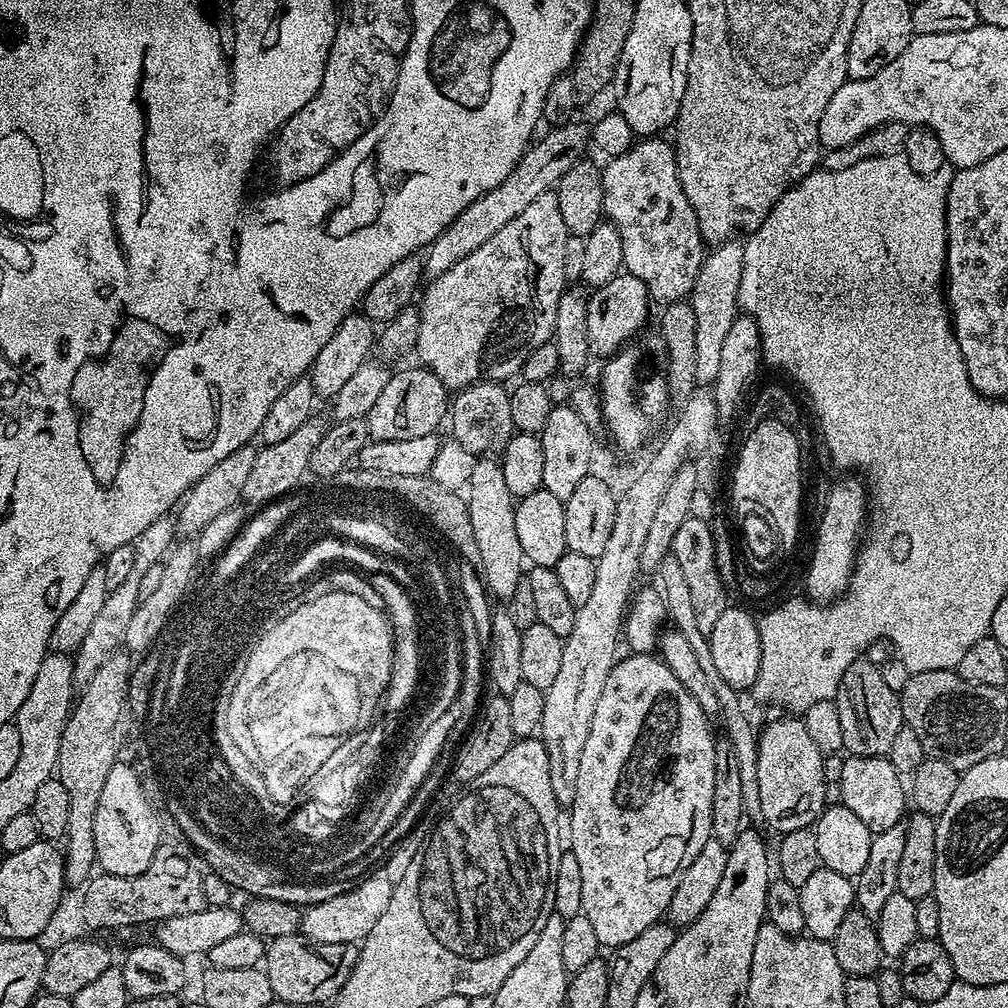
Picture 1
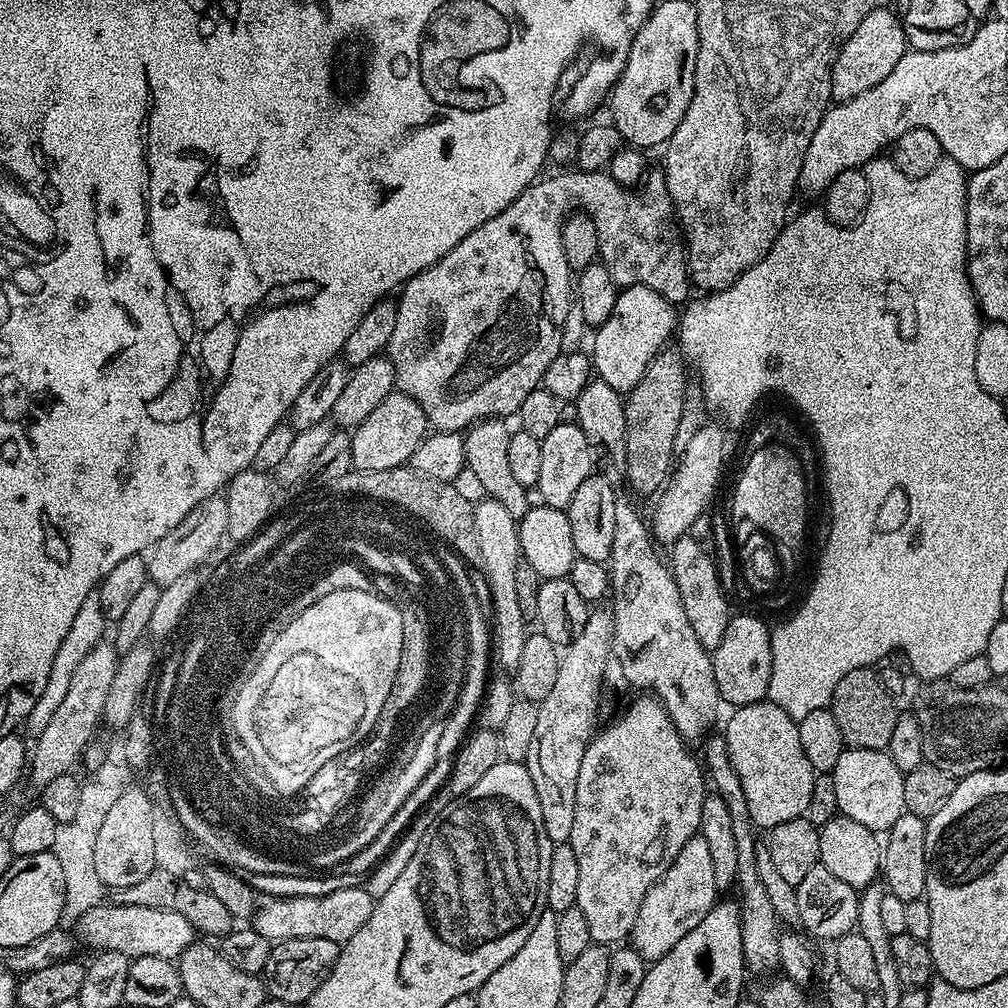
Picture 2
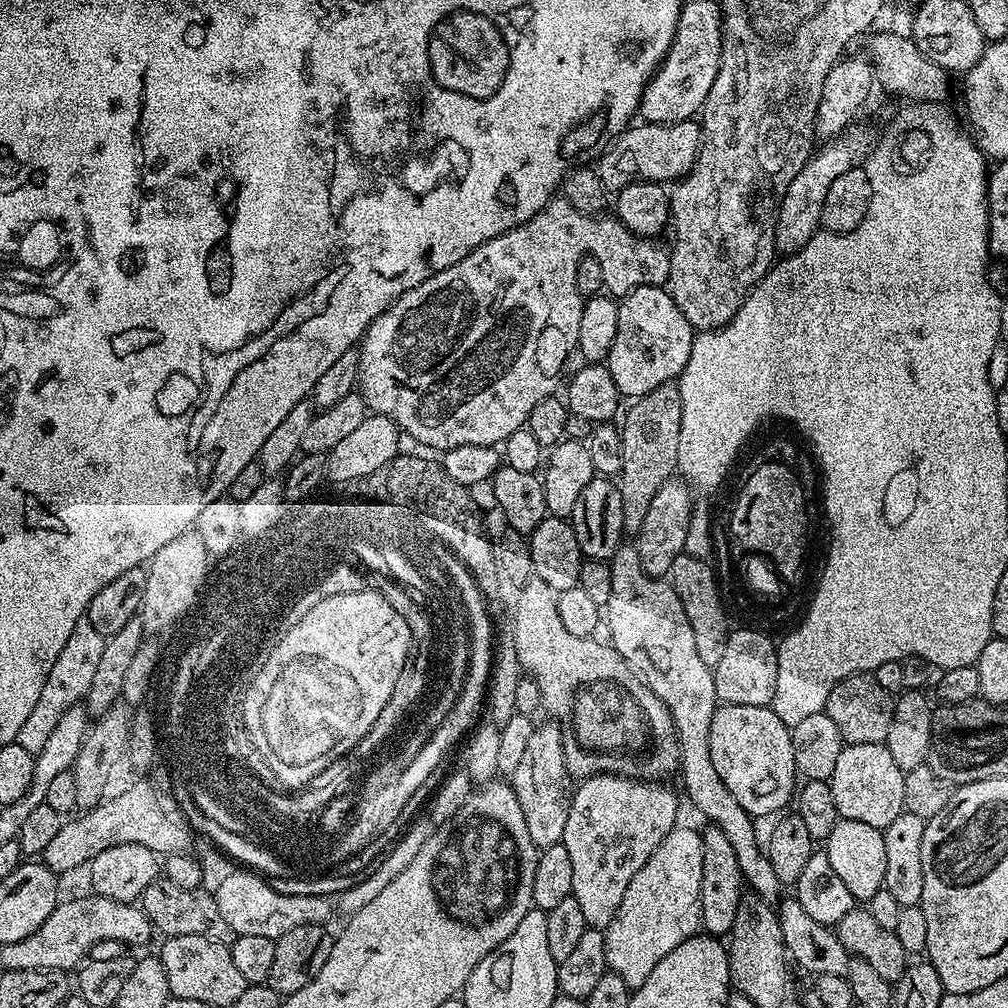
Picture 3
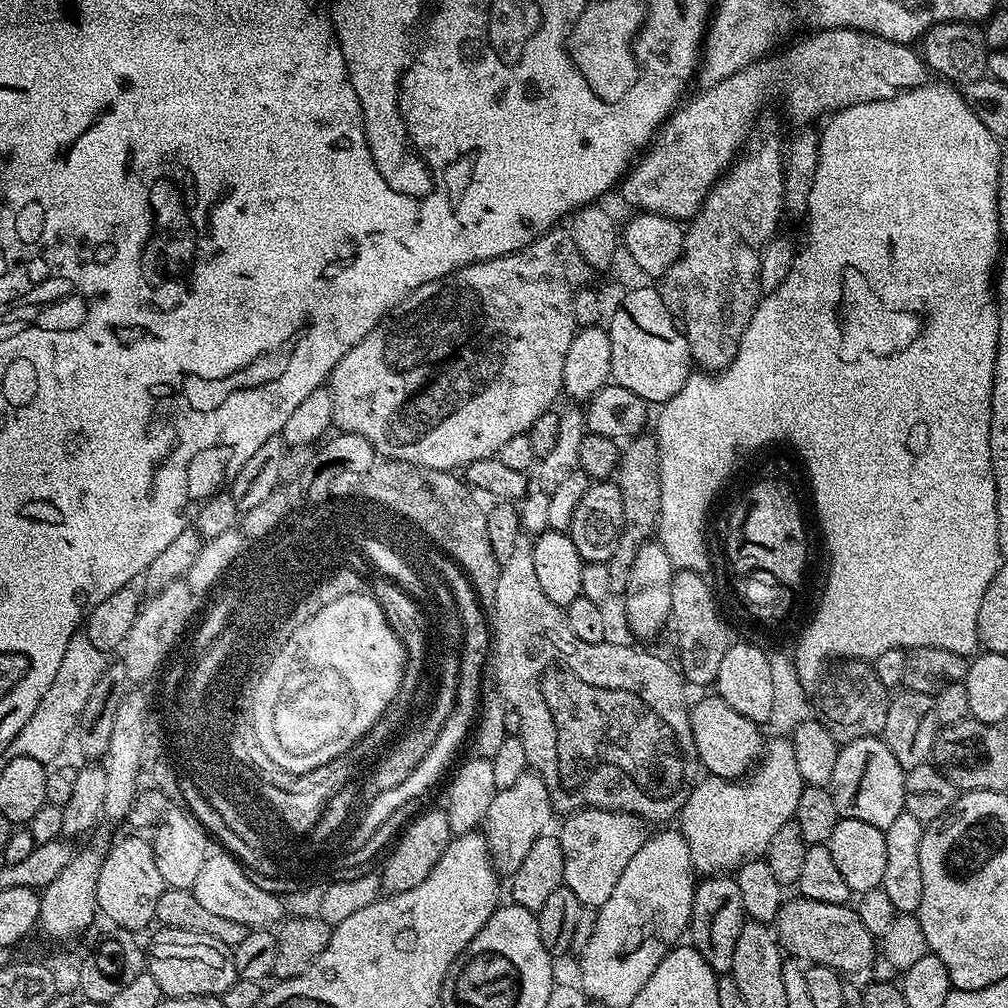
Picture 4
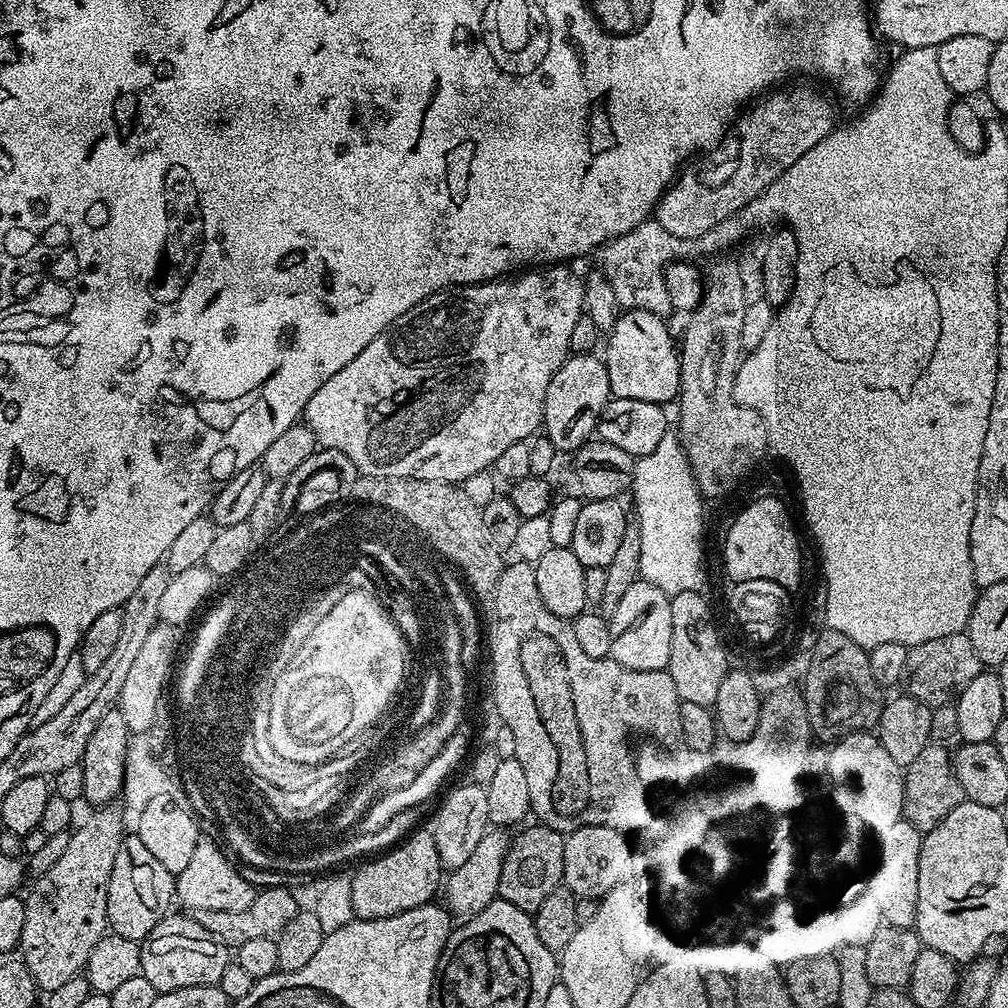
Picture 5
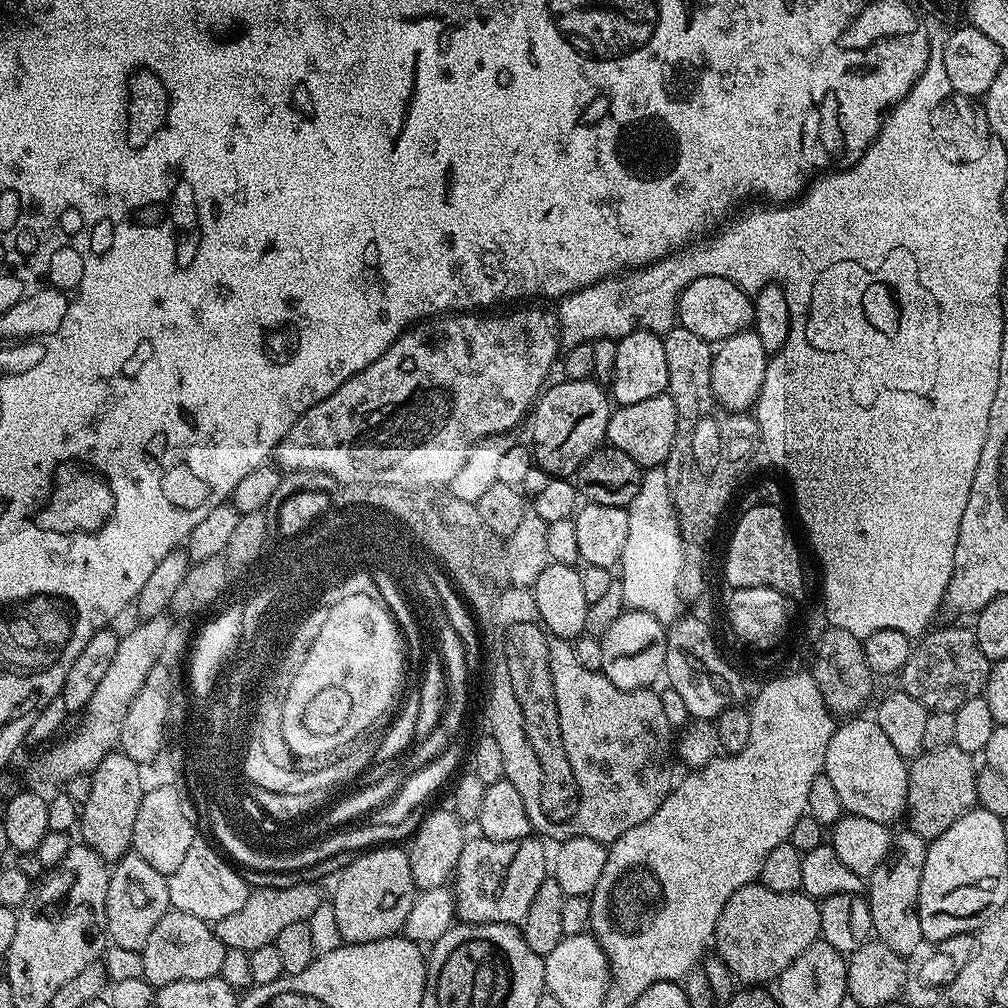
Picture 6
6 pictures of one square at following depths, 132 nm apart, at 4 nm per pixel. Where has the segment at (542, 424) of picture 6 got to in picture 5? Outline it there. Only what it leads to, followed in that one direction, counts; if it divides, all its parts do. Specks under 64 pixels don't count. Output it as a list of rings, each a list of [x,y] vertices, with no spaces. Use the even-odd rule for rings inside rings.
[[[569,355],[564,365],[554,374],[554,378],[550,378],[550,386],[546,386],[542,432],[555,446],[557,453],[575,453],[576,449],[593,439],[600,416],[611,396],[608,371],[599,355]]]

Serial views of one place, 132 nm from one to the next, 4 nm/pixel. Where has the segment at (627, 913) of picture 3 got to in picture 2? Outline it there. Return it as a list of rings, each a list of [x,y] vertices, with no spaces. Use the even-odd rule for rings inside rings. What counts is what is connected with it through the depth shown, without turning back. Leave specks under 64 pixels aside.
[[[696,833],[682,846],[678,858],[662,874],[662,878],[642,898],[642,910],[638,910],[638,918],[632,927],[631,947],[635,948],[645,962],[660,960],[670,950],[674,950],[677,942],[682,942],[706,914],[718,903],[718,889],[714,882],[714,865],[711,853],[707,848],[706,838]]]

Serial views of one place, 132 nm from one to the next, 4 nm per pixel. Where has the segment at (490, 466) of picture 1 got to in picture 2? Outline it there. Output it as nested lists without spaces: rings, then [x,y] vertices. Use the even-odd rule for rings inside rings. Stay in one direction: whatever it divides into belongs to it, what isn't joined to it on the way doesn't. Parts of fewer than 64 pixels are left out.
[[[485,498],[474,506],[474,534],[478,534],[478,550],[482,554],[479,567],[484,568],[488,579],[488,592],[492,595],[490,608],[491,647],[494,656],[508,670],[515,670],[518,658],[522,658],[522,646],[530,631],[529,625],[522,618],[522,609],[518,607],[516,579],[522,566],[520,554],[520,526],[517,517],[511,516],[502,502]]]

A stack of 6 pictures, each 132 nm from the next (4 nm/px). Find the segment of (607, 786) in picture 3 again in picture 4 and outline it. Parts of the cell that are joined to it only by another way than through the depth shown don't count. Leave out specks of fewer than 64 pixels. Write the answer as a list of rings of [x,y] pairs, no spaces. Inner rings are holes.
[[[583,808],[565,820],[568,821],[558,831],[564,859],[563,887],[571,890],[581,906],[599,910],[606,898],[614,894],[614,886],[618,886],[618,878],[622,878],[622,870],[626,870],[630,858],[650,837],[649,825],[634,814],[601,808]]]

